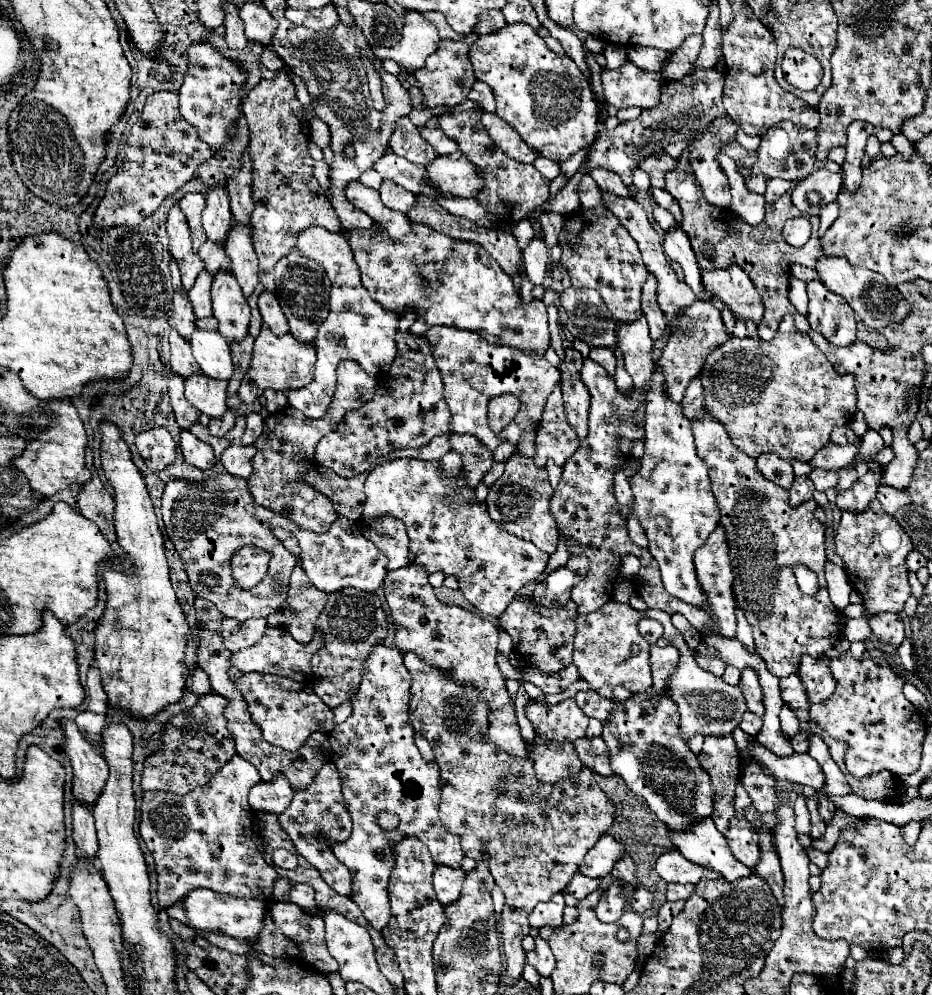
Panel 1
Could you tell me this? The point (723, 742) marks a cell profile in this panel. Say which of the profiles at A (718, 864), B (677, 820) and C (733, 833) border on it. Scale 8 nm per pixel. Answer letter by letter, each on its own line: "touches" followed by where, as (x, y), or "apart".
A: touches (715, 826)
B: touches (711, 784)
C: touches (728, 824)

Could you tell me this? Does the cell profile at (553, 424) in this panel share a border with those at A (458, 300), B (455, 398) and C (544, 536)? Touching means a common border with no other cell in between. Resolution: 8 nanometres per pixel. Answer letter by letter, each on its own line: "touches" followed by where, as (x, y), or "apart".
A: apart
B: touches (544, 406)
C: touches (536, 465)

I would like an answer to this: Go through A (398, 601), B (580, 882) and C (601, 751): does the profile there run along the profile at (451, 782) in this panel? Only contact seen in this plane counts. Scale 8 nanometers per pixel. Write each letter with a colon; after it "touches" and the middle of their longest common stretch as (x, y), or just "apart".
A: touches (476, 692)
B: touches (569, 882)
C: touches (588, 768)

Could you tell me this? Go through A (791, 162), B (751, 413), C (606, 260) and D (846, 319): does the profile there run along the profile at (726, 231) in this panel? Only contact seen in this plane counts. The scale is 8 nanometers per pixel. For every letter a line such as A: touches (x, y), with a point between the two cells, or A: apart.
A: apart
B: touches (778, 327)
C: apart
D: touches (808, 322)

